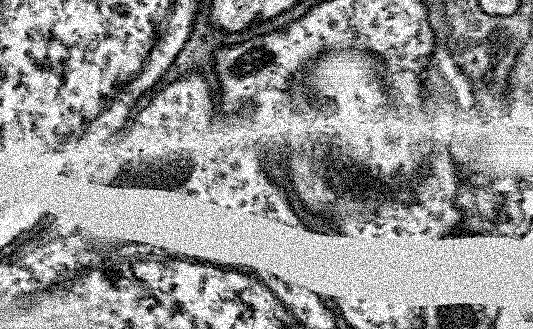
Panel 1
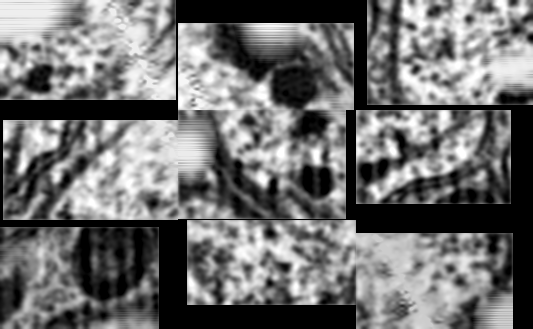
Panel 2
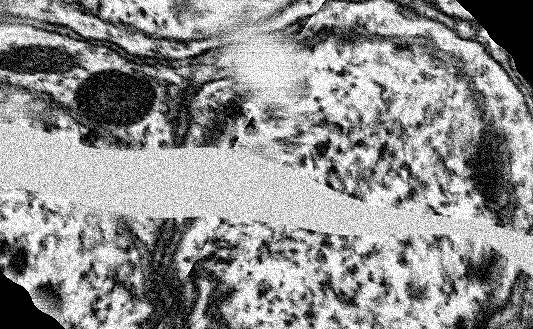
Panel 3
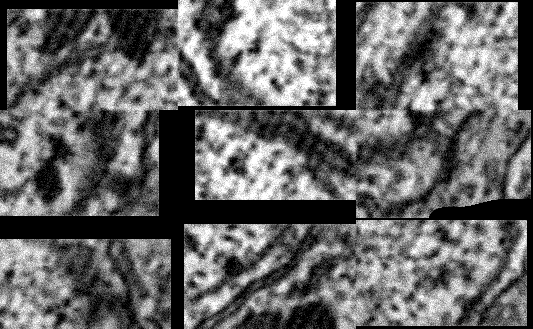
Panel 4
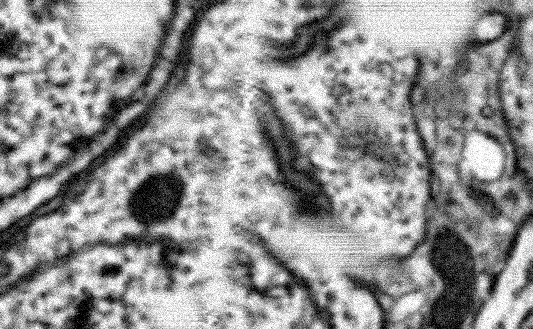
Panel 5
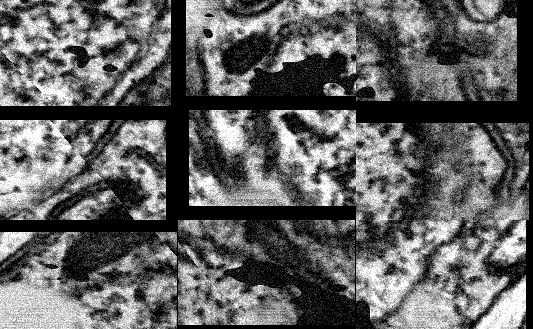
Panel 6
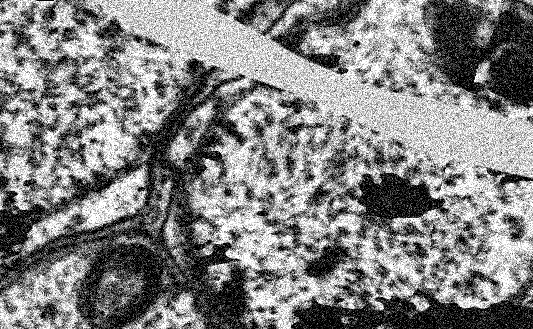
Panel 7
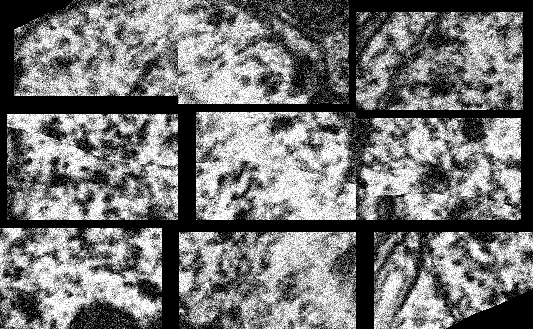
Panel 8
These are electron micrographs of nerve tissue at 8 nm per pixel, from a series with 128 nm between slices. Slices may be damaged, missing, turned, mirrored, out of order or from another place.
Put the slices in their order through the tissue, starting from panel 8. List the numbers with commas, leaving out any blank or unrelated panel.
8, 7, 2, 3, 4, 6, 1, 5

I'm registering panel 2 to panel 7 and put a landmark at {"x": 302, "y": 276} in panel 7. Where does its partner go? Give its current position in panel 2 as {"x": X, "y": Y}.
{"x": 295, "y": 128}

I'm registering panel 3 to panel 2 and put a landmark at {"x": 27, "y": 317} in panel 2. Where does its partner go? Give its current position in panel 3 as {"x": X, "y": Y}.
{"x": 9, "y": 81}

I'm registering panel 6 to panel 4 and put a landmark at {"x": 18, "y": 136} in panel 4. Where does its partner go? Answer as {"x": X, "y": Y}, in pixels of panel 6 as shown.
{"x": 384, "y": 173}

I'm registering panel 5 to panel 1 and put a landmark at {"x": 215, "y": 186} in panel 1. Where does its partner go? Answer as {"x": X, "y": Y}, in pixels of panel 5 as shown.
{"x": 199, "y": 226}

